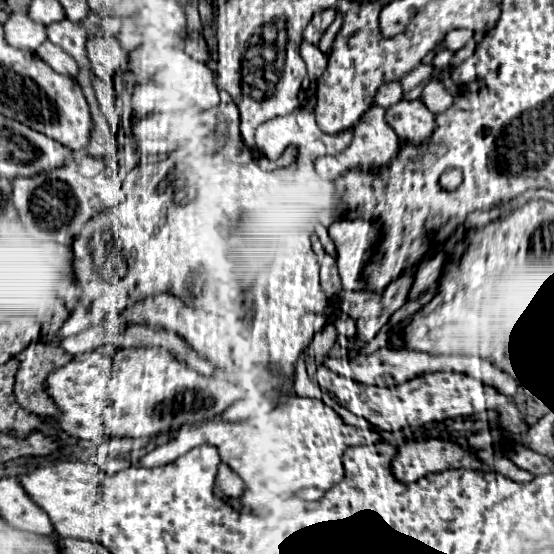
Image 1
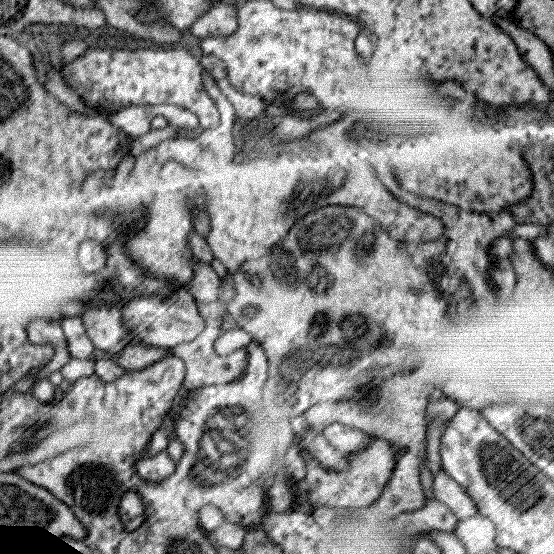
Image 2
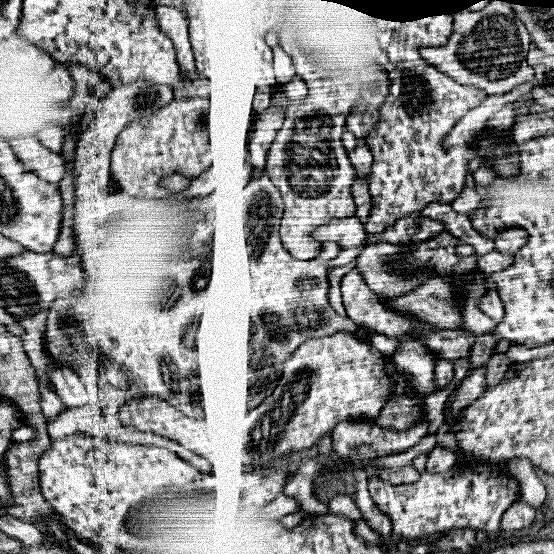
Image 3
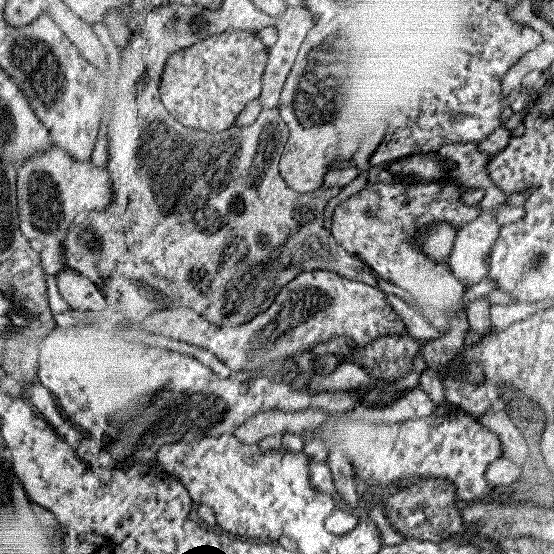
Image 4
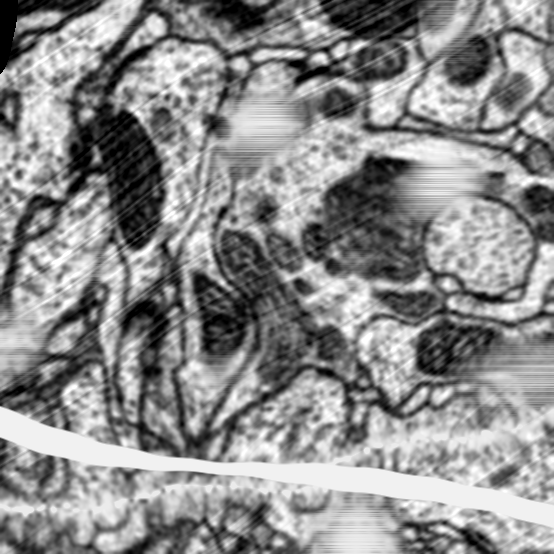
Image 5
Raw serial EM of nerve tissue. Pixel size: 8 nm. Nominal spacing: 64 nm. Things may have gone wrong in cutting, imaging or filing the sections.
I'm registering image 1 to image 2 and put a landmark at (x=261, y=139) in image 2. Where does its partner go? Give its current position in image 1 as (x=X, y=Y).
(x=283, y=363)

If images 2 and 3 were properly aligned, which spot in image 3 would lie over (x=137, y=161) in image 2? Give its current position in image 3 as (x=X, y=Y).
(x=436, y=416)

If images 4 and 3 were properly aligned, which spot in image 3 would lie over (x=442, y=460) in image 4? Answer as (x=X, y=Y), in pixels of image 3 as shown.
(x=465, y=512)

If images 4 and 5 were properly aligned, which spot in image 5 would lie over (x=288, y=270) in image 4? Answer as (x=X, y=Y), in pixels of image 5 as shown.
(x=261, y=304)

